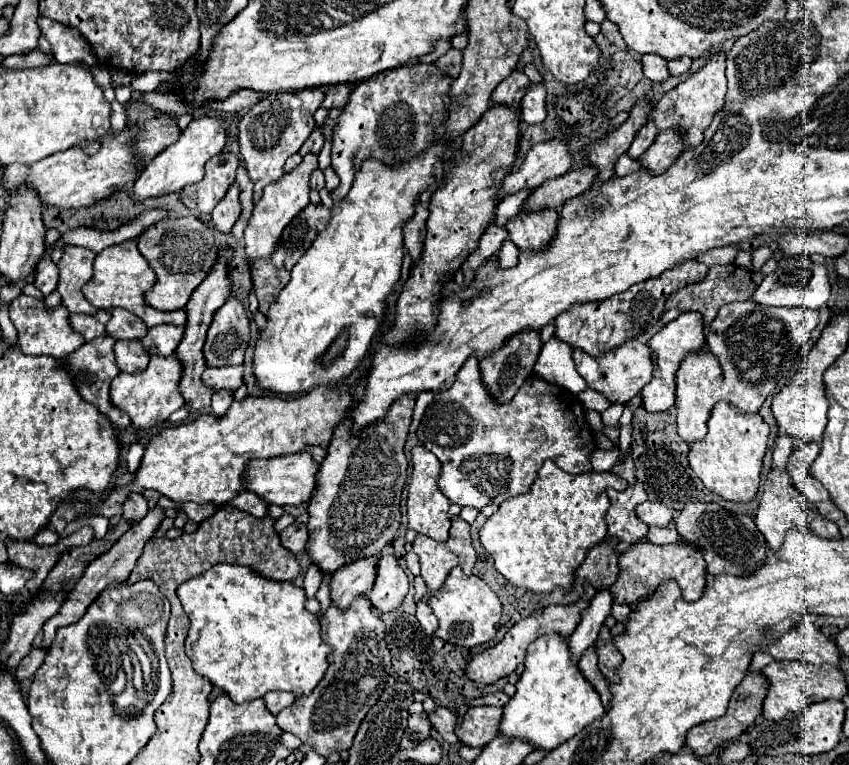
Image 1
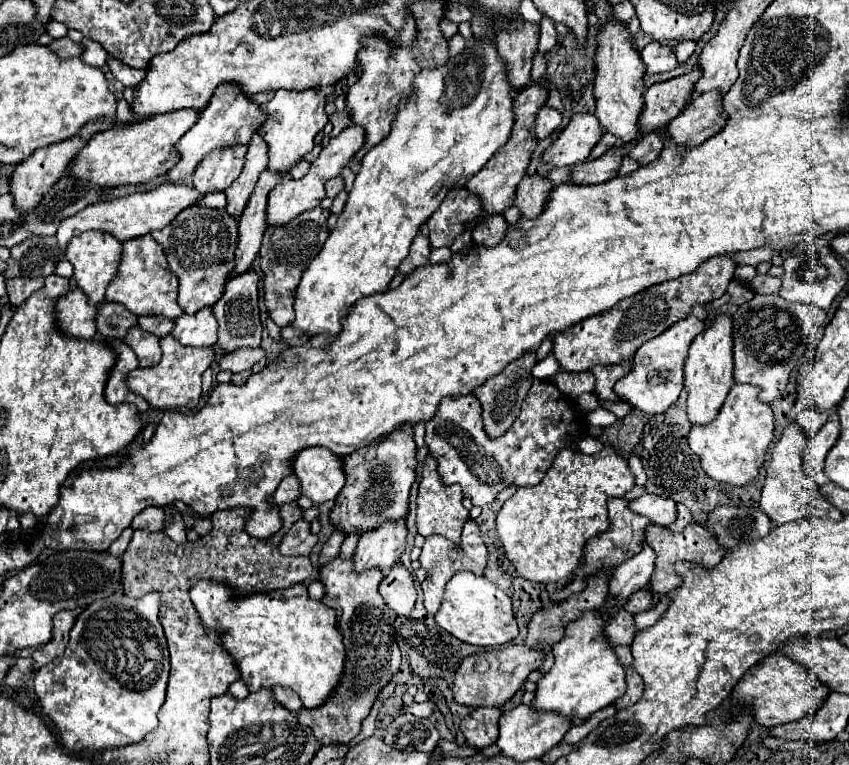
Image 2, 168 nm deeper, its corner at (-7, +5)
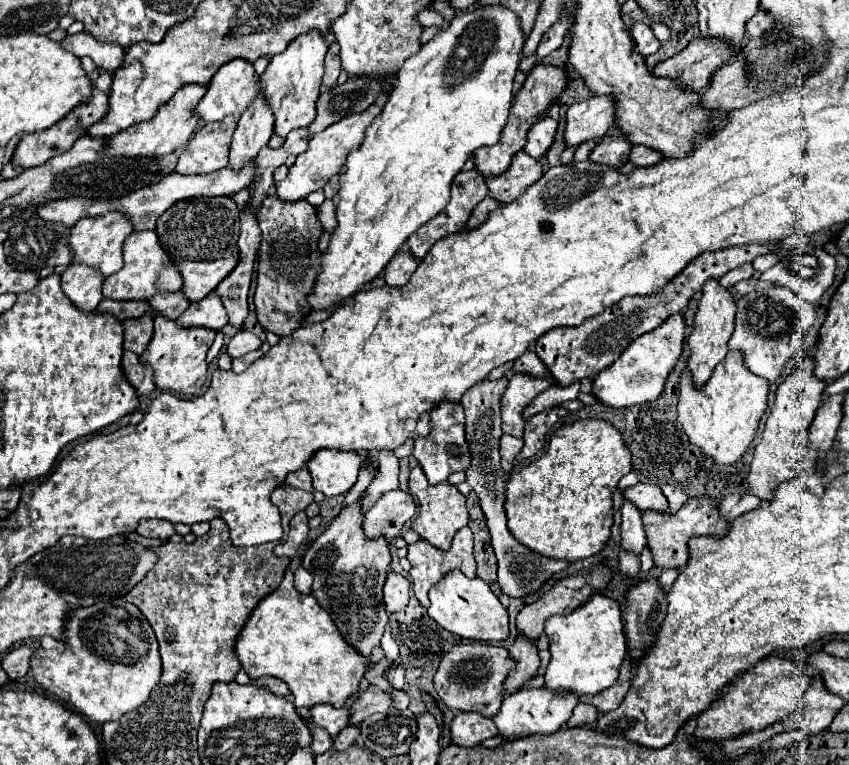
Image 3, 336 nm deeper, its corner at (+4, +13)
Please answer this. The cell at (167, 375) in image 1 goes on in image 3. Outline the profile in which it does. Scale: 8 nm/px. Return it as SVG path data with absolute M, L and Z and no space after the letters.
M163 315L155 317L155 333L141 361L151 365L155 371L155 385L161 391L169 391L181 397L193 397L207 381L207 351L213 345L215 331L207 327L181 327Z

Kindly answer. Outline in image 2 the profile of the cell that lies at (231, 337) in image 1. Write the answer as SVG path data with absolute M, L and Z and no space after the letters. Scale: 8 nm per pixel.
M250 269L246 275L238 275L236 279L226 283L226 291L220 301L212 307L218 321L218 347L226 353L232 353L240 347L260 347L262 339L262 323L258 313L258 275Z

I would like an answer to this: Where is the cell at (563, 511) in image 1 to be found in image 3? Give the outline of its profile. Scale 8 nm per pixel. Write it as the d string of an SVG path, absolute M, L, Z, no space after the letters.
M577 419L571 425L561 427L549 447L531 461L527 467L519 469L509 477L507 483L507 519L509 529L515 539L525 543L529 549L555 559L579 561L603 551L611 537L613 527L613 489L619 479L631 471L631 453L621 437L621 433L603 419Z

